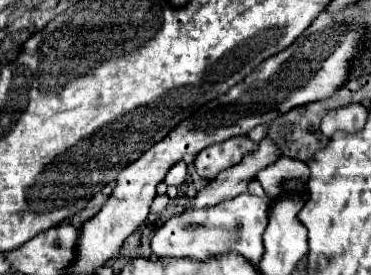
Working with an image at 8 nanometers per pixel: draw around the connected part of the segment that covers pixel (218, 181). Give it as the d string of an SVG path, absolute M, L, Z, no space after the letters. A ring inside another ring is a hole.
M262 139L260 149L254 155L246 155L246 159L242 159L242 163L238 167L228 167L226 171L216 175L204 189L200 189L196 193L196 197L184 207L184 211L214 207L222 201L234 199L236 195L240 195L248 189L248 181L254 179L254 175L262 167L268 167L274 161L276 161L274 147L270 147L270 143L266 143L266 139Z

